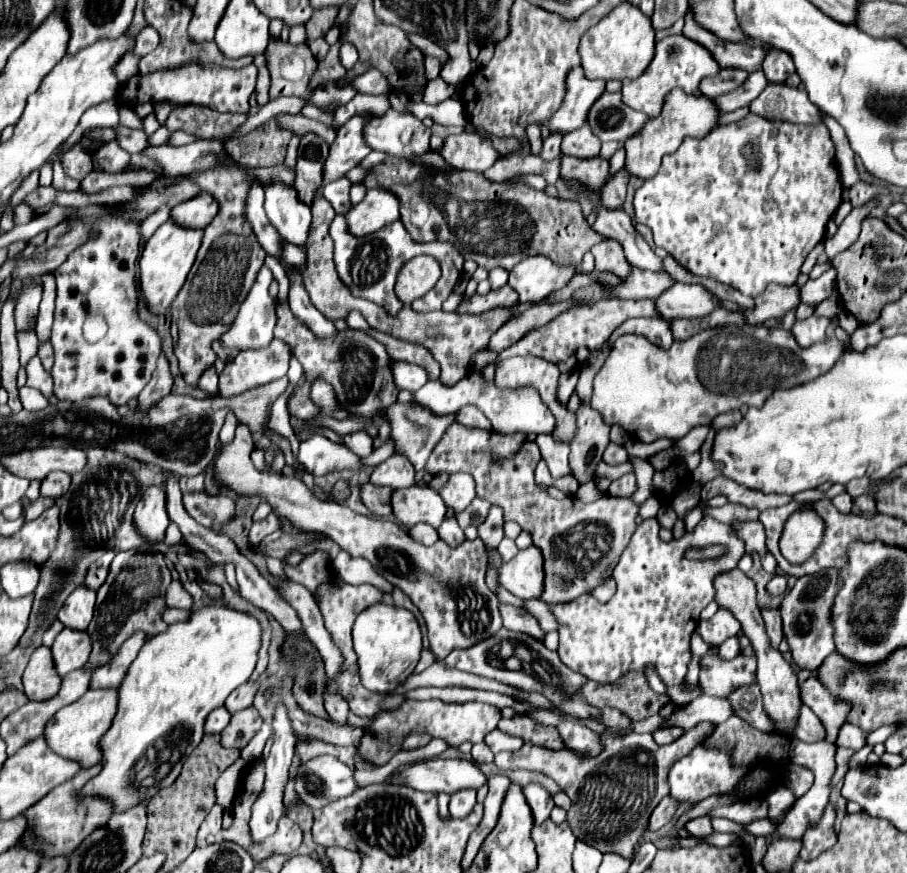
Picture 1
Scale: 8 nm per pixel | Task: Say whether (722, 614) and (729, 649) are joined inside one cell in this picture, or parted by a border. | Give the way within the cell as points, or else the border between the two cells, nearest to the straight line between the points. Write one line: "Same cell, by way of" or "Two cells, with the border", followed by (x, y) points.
Two cells, with the border (717, 649), (719, 648), (719, 645), (722, 645), (726, 640), (729, 640), (731, 637), (738, 636)

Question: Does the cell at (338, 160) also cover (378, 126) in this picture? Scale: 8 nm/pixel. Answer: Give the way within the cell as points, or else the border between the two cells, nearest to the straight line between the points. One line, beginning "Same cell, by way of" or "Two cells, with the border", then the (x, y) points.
Two cells, with the border (372, 150), (366, 144), (363, 130), (366, 122), (369, 122), (370, 118), (374, 116)

